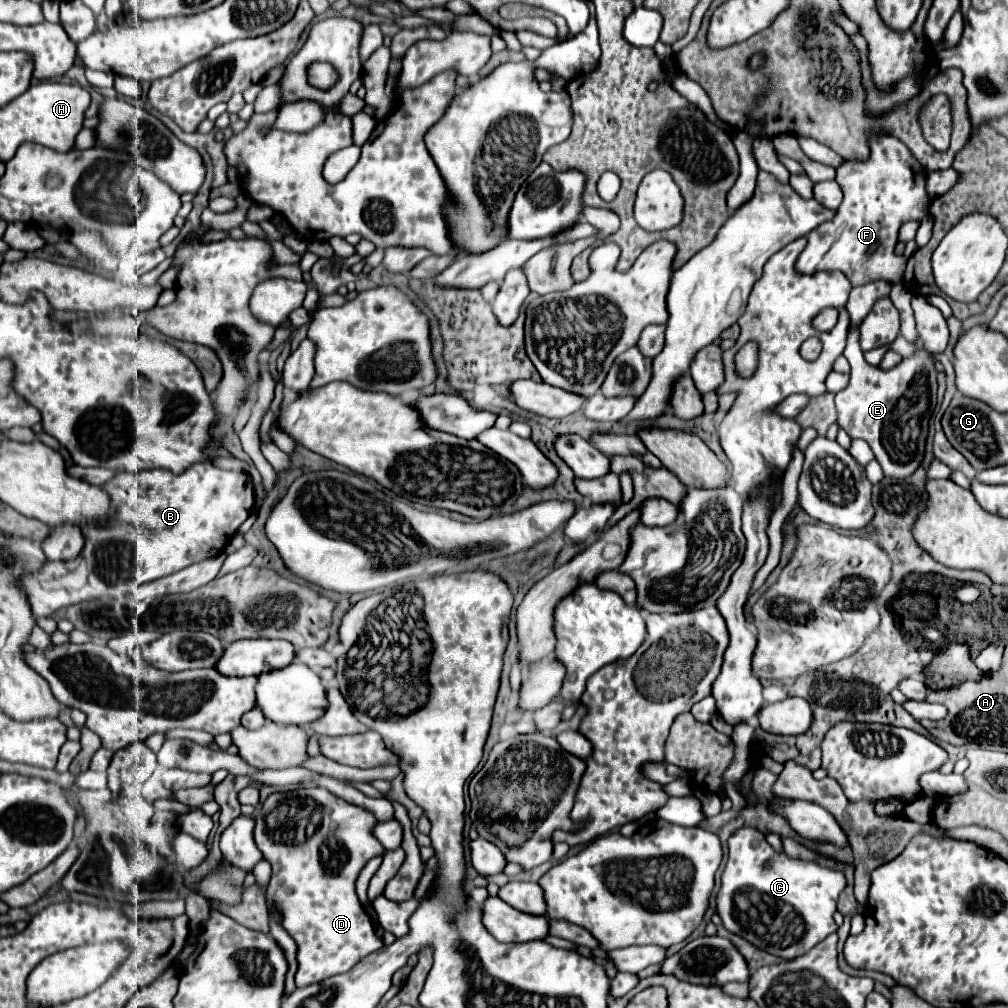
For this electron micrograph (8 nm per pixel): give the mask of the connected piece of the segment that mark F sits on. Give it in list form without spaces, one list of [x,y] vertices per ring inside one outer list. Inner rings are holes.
[[[871,134],[869,148],[871,148],[871,156],[867,162],[847,160],[836,170],[835,180],[843,188],[845,198],[843,198],[841,206],[837,208],[837,214],[831,222],[823,222],[813,232],[807,234],[809,242],[795,264],[797,272],[813,274],[817,270],[833,270],[835,268],[835,270],[841,270],[849,278],[851,286],[869,284],[873,280],[887,280],[893,284],[903,280],[903,270],[905,270],[907,258],[897,258],[893,254],[893,250],[897,244],[899,226],[907,220],[921,220],[927,214],[927,204],[929,204],[929,194],[925,190],[927,172],[911,156],[907,146],[903,142],[899,142],[895,136]]]

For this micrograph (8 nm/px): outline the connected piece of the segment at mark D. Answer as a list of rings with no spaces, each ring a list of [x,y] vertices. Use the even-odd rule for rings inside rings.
[[[311,786],[271,794],[263,802],[263,810],[255,814],[255,820],[255,842],[263,852],[263,858],[267,858],[273,866],[267,904],[277,904],[283,914],[285,930],[299,946],[299,972],[295,974],[295,986],[305,988],[329,976],[345,974],[361,958],[379,950],[383,946],[383,940],[373,932],[373,922],[355,894],[355,880],[359,878],[363,866],[373,856],[385,852],[381,842],[373,836],[373,828],[377,826],[375,814],[361,806],[345,802],[327,788]]]

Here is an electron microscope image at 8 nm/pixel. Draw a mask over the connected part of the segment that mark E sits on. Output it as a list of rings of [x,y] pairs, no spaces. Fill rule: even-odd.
[[[859,328],[849,330],[845,358],[851,364],[849,386],[835,394],[839,412],[839,426],[851,436],[865,440],[885,476],[907,478],[923,462],[925,440],[929,434],[929,418],[937,402],[937,374],[931,356],[919,348],[917,356],[903,360],[891,370],[869,368],[863,354],[859,354]]]

